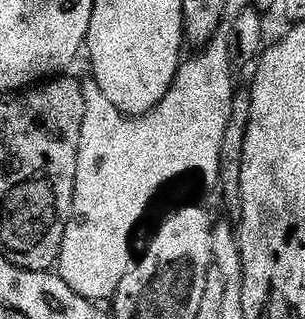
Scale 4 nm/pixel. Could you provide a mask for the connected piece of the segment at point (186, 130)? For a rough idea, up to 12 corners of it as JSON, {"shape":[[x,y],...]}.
{"shape":[[229,39],[127,117],[82,82],[75,198],[57,274],[114,298],[127,229],[183,169],[219,179]]}

